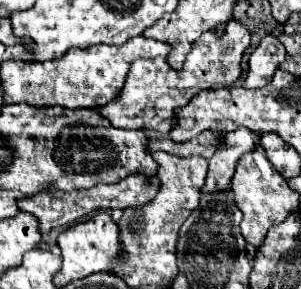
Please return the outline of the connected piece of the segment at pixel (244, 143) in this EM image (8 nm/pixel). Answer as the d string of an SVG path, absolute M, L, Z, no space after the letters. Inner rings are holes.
M236 130L232 134L226 134L214 156L208 160L208 176L202 192L228 190L238 158L246 152L252 152L258 142L260 134L248 134L248 130Z

